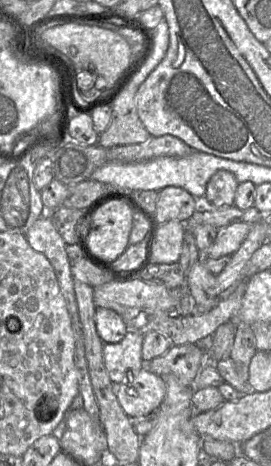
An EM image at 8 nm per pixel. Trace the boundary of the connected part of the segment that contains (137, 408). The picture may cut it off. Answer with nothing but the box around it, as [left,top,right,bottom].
[116,363,166,419]

